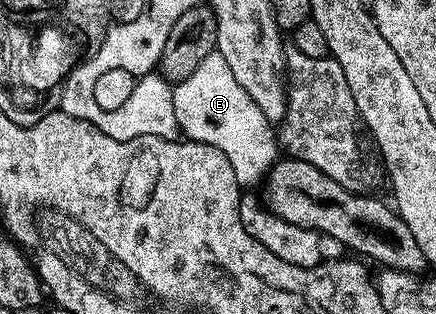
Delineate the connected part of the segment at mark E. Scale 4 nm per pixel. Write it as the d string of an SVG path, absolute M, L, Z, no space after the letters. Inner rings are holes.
M222 55L204 58L190 77L177 83L173 93L178 130L187 140L205 141L222 150L243 188L250 189L253 183L265 180L272 161L280 155L275 128L248 93L240 89L240 81L236 81Z

